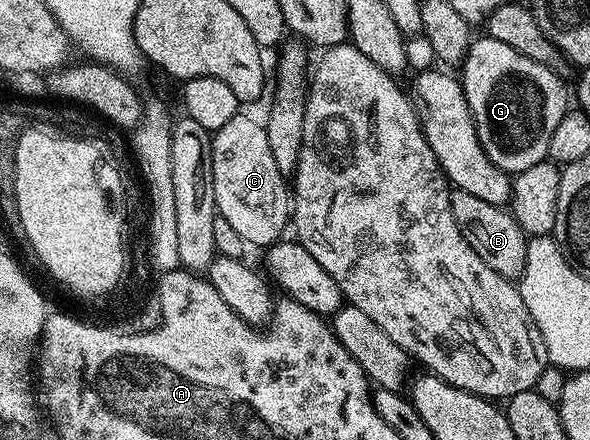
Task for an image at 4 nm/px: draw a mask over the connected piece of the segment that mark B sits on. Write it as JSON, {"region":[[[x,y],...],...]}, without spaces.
{"region":[[[453,188],[450,207],[454,211],[454,223],[458,223],[458,231],[462,231],[474,255],[478,255],[478,259],[482,259],[482,263],[486,263],[490,271],[498,271],[498,275],[510,282],[515,282],[524,274],[526,247],[530,238],[522,231],[522,227],[518,227],[505,206],[486,203],[486,199],[470,195],[470,191]]]}

